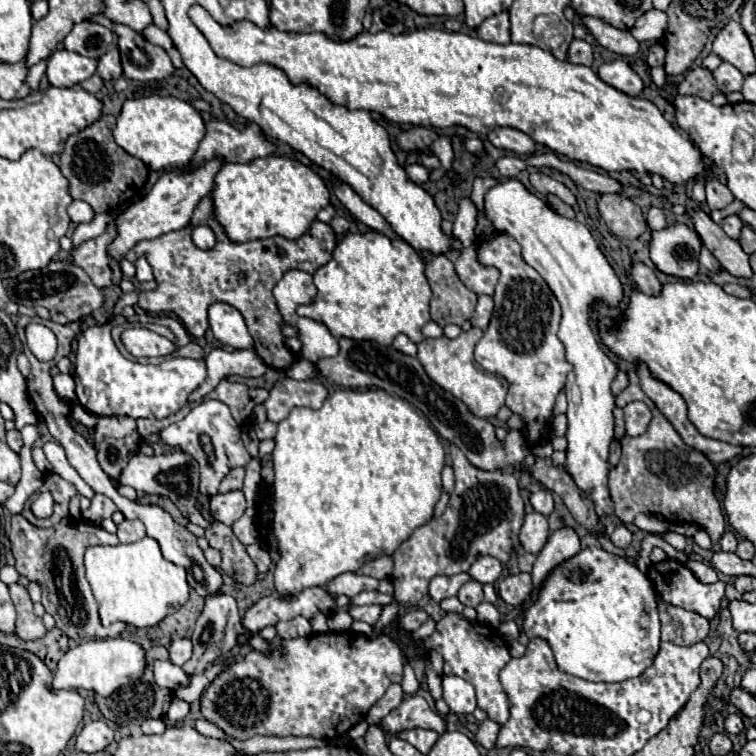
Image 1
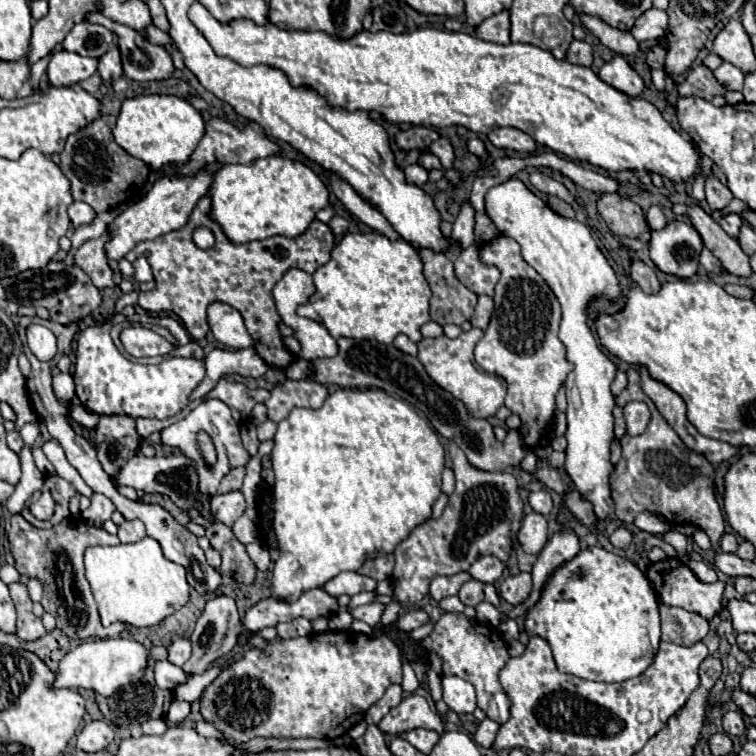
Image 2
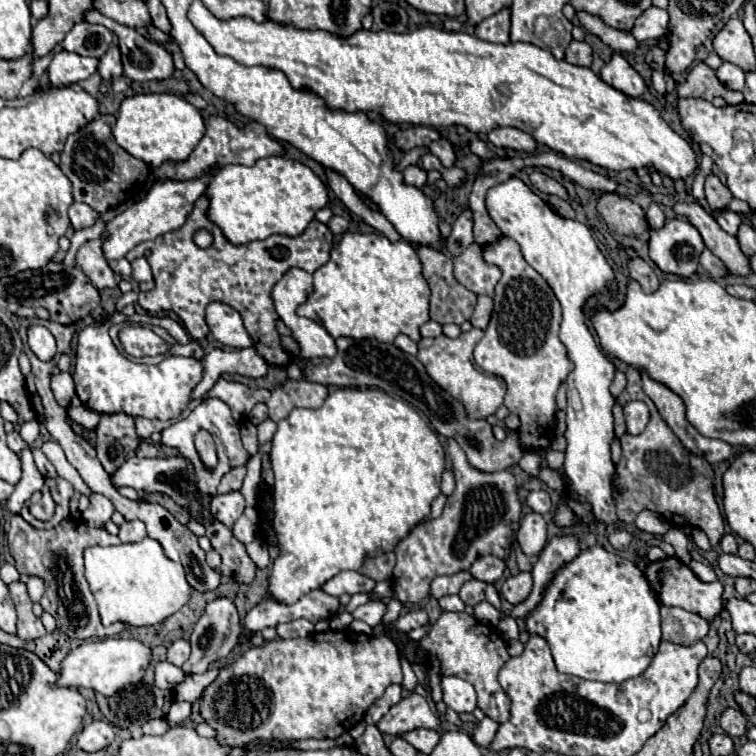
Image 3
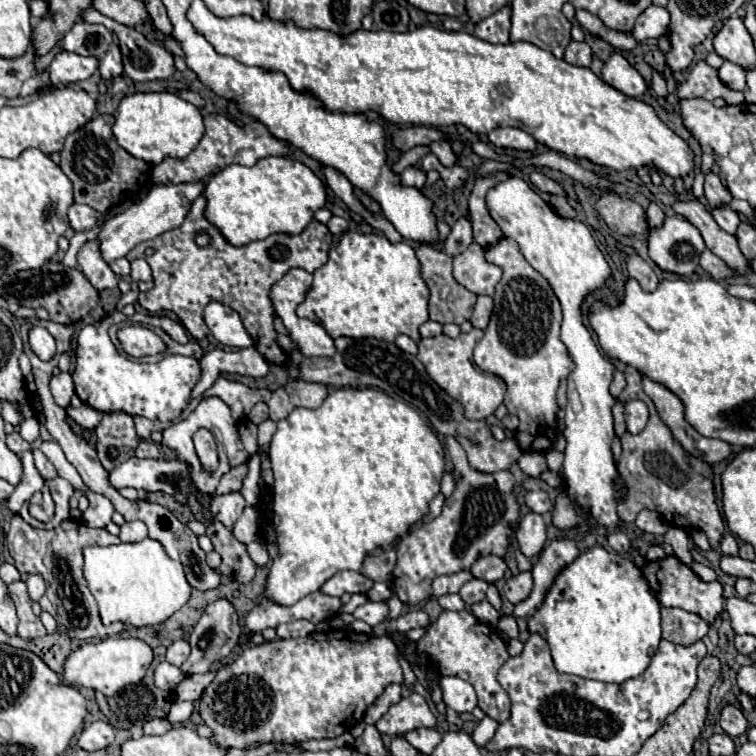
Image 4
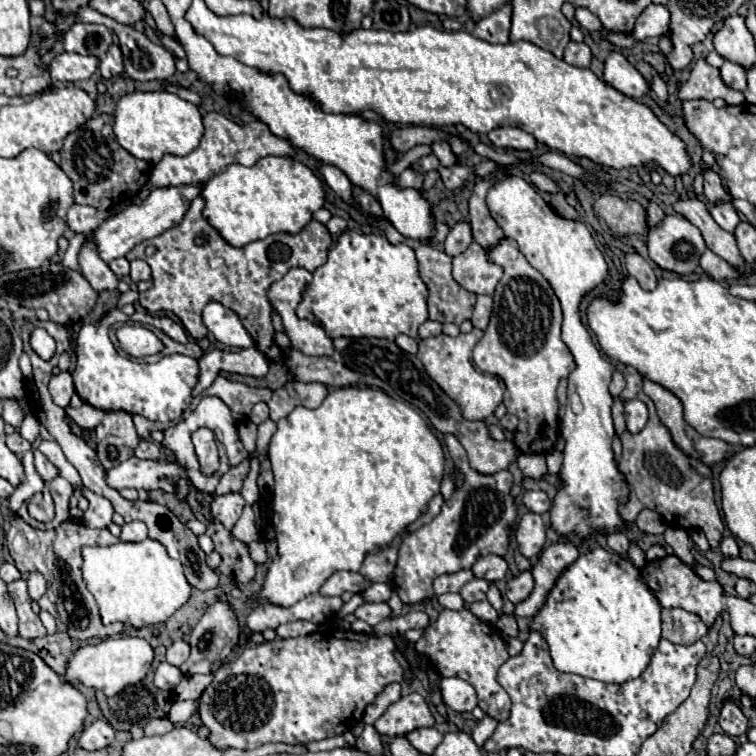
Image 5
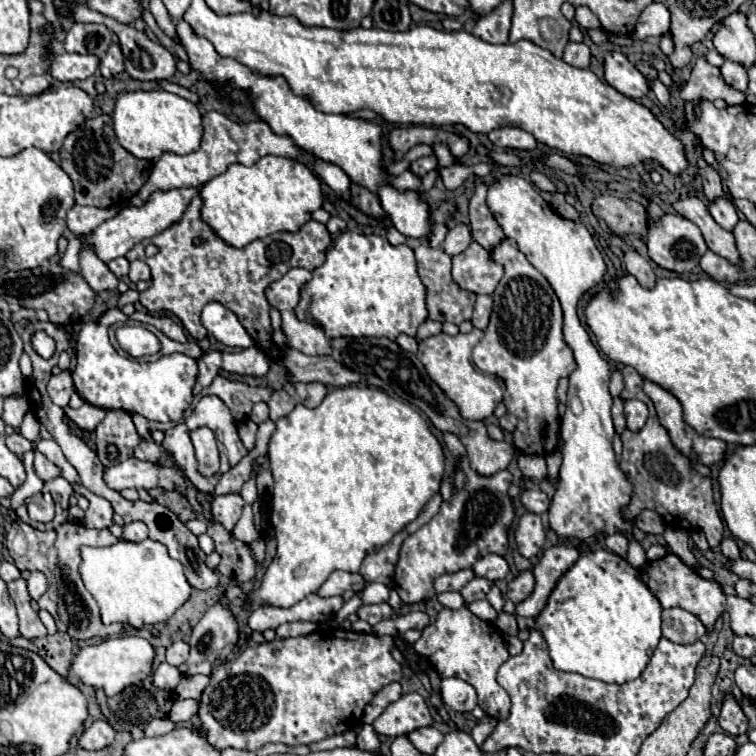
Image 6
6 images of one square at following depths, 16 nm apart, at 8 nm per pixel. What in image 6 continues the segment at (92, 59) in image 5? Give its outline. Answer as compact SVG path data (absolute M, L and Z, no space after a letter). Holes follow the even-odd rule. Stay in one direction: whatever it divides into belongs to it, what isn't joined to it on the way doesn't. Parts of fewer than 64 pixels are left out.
M58 54L50 66L52 78L60 82L74 82L74 80L84 80L90 78L98 70L98 56L82 56L82 54Z

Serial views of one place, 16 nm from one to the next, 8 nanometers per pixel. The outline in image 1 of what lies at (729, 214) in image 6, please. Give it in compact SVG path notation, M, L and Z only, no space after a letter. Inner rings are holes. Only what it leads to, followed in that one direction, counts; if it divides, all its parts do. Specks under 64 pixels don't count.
M732 214L732 216L728 216L728 218L724 218L724 220L722 220L722 228L724 228L724 232L726 232L730 238L738 240L738 238L740 238L742 220L740 220L736 214Z

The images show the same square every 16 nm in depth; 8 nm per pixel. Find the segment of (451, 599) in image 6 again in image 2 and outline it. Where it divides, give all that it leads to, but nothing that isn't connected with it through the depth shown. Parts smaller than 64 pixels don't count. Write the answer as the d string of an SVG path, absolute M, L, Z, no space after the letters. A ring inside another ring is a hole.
M446 596L444 600L440 600L440 608L446 612L462 612L464 604L460 602L458 596Z

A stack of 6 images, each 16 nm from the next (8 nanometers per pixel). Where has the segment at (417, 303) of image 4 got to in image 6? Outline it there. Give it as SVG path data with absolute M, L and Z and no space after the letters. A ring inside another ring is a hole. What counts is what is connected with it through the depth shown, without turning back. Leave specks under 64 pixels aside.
M342 232L328 248L326 262L312 270L312 280L300 290L306 316L300 320L316 322L328 338L416 336L418 326L428 318L426 288L416 272L416 258L408 246L392 246L382 236Z

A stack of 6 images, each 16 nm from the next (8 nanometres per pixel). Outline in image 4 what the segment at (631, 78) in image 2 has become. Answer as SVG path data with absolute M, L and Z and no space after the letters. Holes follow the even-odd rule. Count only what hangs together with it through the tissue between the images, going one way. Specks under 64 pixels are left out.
M612 52L610 58L606 60L602 70L602 80L630 98L640 98L648 90L646 80L620 52Z

